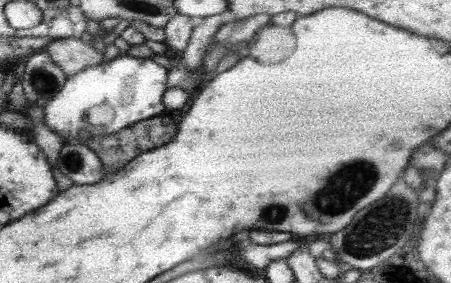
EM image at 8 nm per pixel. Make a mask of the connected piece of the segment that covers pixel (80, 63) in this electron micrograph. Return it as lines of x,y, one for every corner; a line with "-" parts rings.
88,37
55,38
48,44
47,51
69,77
105,62
104,49
98,48

